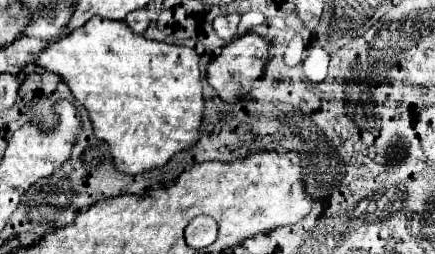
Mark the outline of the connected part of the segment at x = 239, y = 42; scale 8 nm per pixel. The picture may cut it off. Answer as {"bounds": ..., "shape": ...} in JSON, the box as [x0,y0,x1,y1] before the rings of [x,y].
{"bounds":[207,33,269,101],"shape":[[[245,33],[227,43],[221,49],[221,53],[211,59],[211,63],[207,65],[207,81],[223,101],[237,101],[239,97],[243,97],[243,93],[249,93],[251,83],[263,75],[267,61],[269,61],[269,41],[265,41],[257,33]]]}

